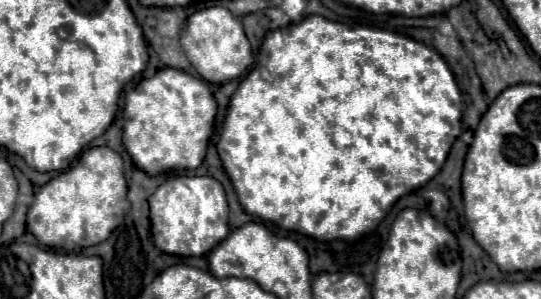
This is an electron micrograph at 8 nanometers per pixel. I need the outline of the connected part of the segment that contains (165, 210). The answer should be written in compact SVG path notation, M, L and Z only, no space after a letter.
M174 176L150 196L150 222L154 246L176 256L204 256L222 242L228 228L228 202L224 188L212 176Z

